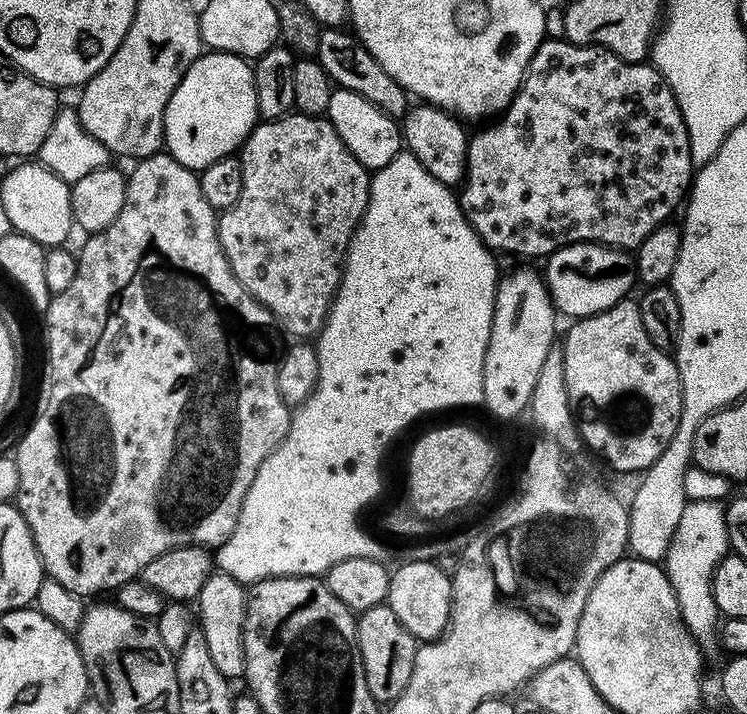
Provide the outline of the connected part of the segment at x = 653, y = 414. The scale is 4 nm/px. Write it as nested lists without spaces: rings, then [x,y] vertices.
[[[632,298],[619,300],[614,306],[593,316],[577,319],[562,336],[564,369],[568,401],[578,413],[578,432],[588,444],[616,472],[647,473],[648,467],[659,456],[678,428],[682,414],[682,386],[675,359],[659,349],[655,339],[644,329],[644,316]]]

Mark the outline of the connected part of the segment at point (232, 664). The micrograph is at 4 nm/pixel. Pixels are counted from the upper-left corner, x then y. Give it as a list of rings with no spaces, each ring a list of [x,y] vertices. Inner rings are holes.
[[[213,571],[212,577],[202,586],[198,597],[198,630],[206,638],[210,649],[210,658],[214,666],[230,682],[241,679],[246,670],[246,654],[244,653],[244,623],[248,617],[249,593],[245,585],[240,584],[234,578],[230,578],[224,572]]]

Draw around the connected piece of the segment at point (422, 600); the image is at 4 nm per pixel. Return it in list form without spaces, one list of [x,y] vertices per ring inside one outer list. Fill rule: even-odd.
[[[412,560],[390,575],[390,590],[386,601],[388,608],[398,614],[398,622],[415,636],[417,641],[439,640],[448,629],[450,593],[452,582],[449,573],[442,571],[439,563]]]

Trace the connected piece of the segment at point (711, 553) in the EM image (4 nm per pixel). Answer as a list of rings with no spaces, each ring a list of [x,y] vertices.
[[[689,499],[682,510],[682,518],[678,518],[678,530],[674,530],[668,555],[662,561],[668,581],[678,598],[680,619],[688,627],[692,637],[704,646],[710,642],[712,644],[718,633],[718,613],[712,593],[712,575],[716,565],[730,552],[725,511],[725,505],[714,500]]]

